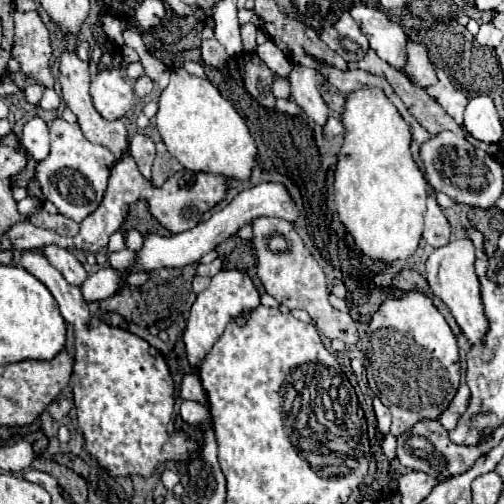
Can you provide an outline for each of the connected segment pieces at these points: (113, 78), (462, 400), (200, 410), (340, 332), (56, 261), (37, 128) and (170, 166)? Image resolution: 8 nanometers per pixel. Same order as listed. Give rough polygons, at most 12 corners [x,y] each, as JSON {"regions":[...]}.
{"regions":[[[117,69],[91,83],[91,99],[105,119],[121,119],[133,89]],[[463,381],[453,403],[443,411],[439,423],[447,431],[457,427],[471,399]],[[183,400],[179,415],[189,425],[209,421],[207,405]],[[255,219],[257,277],[327,339],[359,341],[293,225]],[[57,245],[43,249],[49,263],[71,285],[83,285],[87,271],[81,261]],[[41,117],[25,123],[21,143],[37,163],[49,155]],[[163,141],[157,143],[151,185],[161,187],[181,171],[181,163],[169,155]]]}

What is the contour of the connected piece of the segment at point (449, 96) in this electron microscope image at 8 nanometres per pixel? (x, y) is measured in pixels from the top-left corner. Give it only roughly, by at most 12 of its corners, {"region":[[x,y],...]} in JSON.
{"region":[[435,67],[437,83],[425,89],[463,127],[467,97]]}

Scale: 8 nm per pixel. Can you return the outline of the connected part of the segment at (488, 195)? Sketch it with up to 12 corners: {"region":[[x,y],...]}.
{"region":[[451,131],[421,143],[427,181],[491,209],[503,165]]}

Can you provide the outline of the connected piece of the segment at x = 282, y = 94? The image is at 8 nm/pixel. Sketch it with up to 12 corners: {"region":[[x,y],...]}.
{"region":[[273,79],[273,95],[287,99],[291,95],[291,85],[287,79]]}

